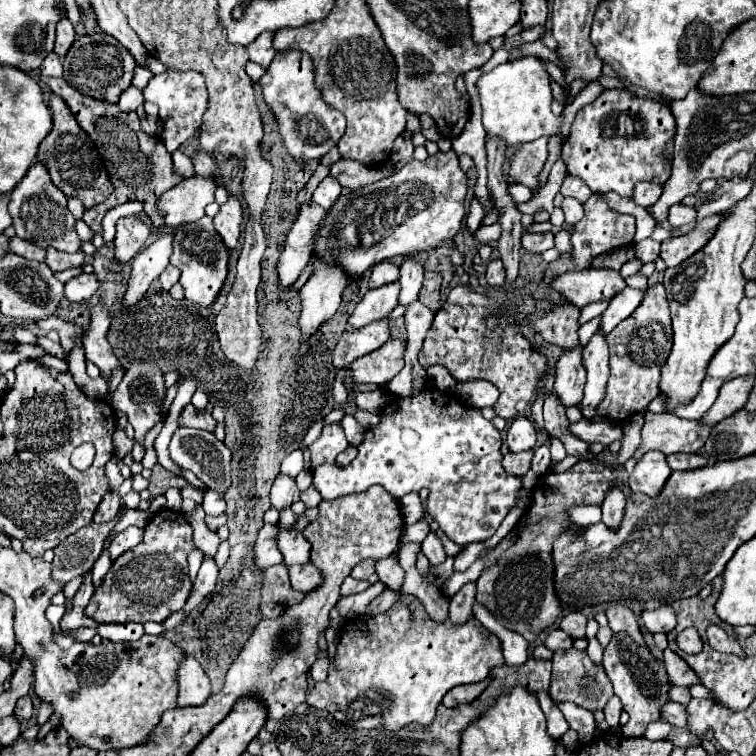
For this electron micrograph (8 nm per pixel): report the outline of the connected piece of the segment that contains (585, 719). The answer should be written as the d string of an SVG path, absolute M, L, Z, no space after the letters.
M571 702L559 704L559 710L567 718L569 726L579 734L579 744L585 744L585 742L593 740L593 734L595 734L593 712L587 712L587 710L583 710L583 708L579 708L579 706L571 704Z

